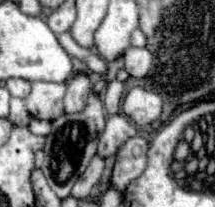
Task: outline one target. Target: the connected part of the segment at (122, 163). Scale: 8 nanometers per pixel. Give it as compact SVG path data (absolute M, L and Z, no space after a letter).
M131 137L131 141L127 141L115 157L115 167L113 167L113 175L111 175L111 187L117 191L125 191L127 185L137 179L143 169L147 167L147 141L143 137Z

